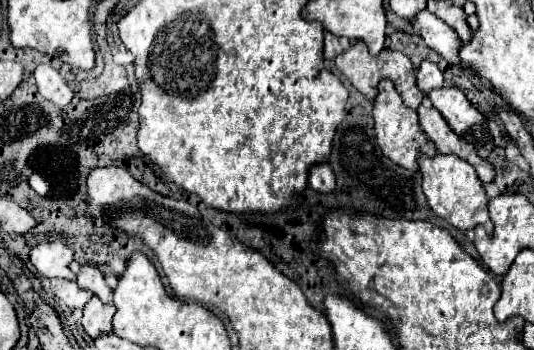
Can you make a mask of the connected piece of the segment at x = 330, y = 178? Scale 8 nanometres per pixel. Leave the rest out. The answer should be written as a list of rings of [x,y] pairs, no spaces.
[[[327,162],[315,164],[309,170],[309,186],[319,192],[329,192],[335,188],[335,174]]]

